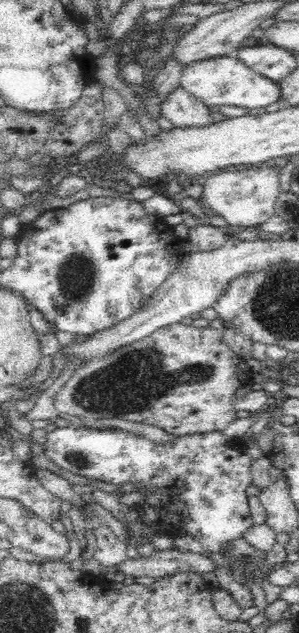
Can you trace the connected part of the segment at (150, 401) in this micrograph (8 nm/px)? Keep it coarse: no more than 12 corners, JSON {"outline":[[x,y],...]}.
{"outline":[[179,322],[75,370],[61,414],[222,432],[253,374]]}

